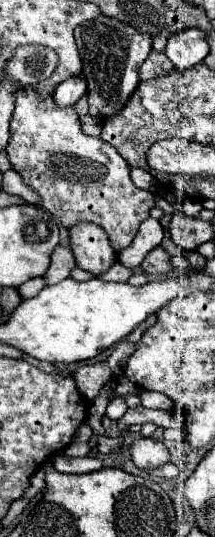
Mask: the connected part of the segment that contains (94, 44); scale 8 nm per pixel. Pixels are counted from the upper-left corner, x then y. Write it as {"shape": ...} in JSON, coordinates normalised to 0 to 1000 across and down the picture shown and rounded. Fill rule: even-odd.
{"shape":[[[460,30],[442,37],[405,37],[395,45],[349,52],[358,89],[386,112],[386,138],[414,164],[414,212],[442,220],[507,220],[526,209],[581,197],[581,186],[628,171],[647,156],[647,123],[702,97],[702,67],[674,60],[637,60],[619,48],[572,45],[563,37]]]}

